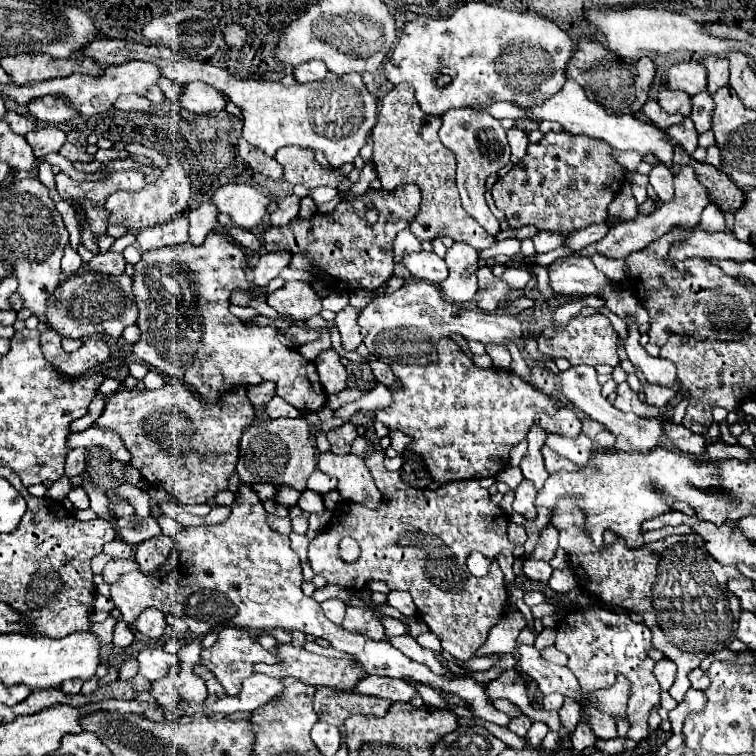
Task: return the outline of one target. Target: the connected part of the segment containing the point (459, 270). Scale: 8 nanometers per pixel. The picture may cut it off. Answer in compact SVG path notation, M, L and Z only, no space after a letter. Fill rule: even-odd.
M456 242L452 248L448 248L446 262L450 268L450 276L440 284L440 288L444 288L452 302L472 300L478 290L478 250L474 250L470 244Z

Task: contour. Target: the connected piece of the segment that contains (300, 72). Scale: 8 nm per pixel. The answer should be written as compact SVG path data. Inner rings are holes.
M318 60L300 64L300 66L294 68L294 78L296 78L296 82L314 82L314 80L322 80L326 74L328 74L328 68L326 68L322 62L318 62Z

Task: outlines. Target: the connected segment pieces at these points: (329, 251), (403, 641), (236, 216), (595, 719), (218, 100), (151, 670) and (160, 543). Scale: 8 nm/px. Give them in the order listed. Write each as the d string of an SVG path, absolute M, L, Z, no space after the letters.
M408 184L404 188L398 188L394 192L388 190L368 190L366 194L354 198L354 200L344 200L336 206L334 212L330 214L314 214L308 220L296 218L294 222L278 228L268 228L264 234L264 246L272 250L290 250L292 252L292 262L290 268L302 268L310 272L314 278L326 282L332 290L338 292L354 292L354 290L376 290L382 282L386 282L392 276L394 270L394 260L392 260L392 242L396 234L404 228L410 226L410 220L418 214L418 204L420 204L420 190L414 184Z
M386 636L386 640L388 640L394 648L398 648L404 656L408 656L410 660L420 662L420 664L426 664L432 672L438 672L438 674L444 674L444 676L452 676L452 674L436 660L434 652L428 650L428 648L422 648L422 646L414 640L414 636L394 636L394 638L388 638L388 636Z
M224 184L214 192L212 202L222 214L228 214L238 228L254 230L260 226L270 198L248 184Z
M584 706L584 708L582 708L582 716L584 716L584 718L590 718L590 726L592 726L594 734L596 734L598 738L604 738L604 740L618 738L616 718L614 718L614 716L602 714L602 712L598 712L596 708L590 708L590 706Z
M188 82L182 90L180 104L192 114L208 114L214 110L224 110L226 106L222 92L204 82Z
M160 648L142 650L136 658L138 658L138 662L140 662L140 674L142 674L144 678L152 680L152 682L164 678L174 666L180 666L178 656L166 654L166 652L160 650Z
M160 534L158 538L152 538L150 542L146 540L144 544L140 544L136 550L136 562L140 564L140 570L144 570L146 574L150 574L152 570L158 570L162 562L170 556L172 548L174 548L172 540L164 534Z

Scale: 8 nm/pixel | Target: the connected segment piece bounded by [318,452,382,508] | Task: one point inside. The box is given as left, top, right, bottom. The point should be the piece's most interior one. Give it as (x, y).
(355, 484)

